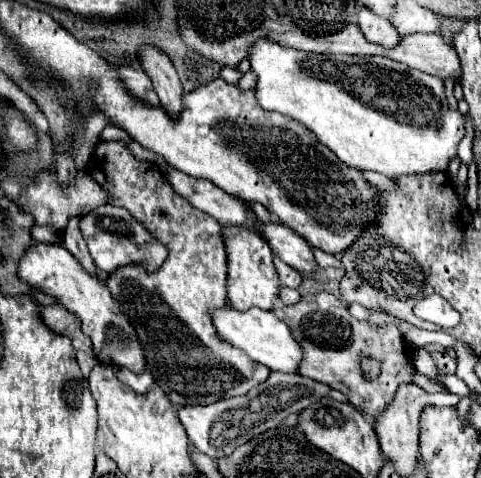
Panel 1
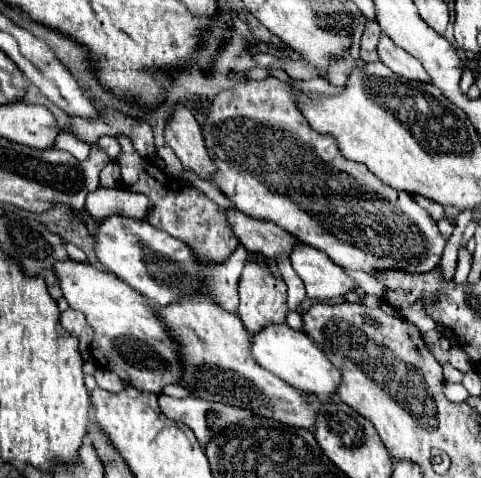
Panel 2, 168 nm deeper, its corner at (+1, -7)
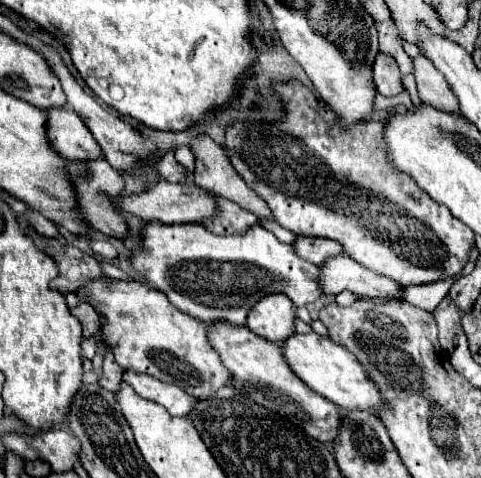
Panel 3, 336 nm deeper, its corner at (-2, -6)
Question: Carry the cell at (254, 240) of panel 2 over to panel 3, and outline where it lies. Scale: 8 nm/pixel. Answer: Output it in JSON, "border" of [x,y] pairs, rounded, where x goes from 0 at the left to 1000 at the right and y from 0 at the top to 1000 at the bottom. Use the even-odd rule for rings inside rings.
{"border":[[[617,494],[609,506],[609,523],[622,540],[634,540],[659,556],[684,536],[709,531],[709,515],[701,506],[676,498],[642,498],[642,494]]]}

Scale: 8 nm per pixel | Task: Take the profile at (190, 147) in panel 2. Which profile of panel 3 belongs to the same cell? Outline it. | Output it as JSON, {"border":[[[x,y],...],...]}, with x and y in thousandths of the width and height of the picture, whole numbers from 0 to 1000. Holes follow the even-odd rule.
{"border":[[[414,280],[405,285],[405,293],[397,297],[397,318],[405,326],[405,385],[443,402],[443,406],[459,406],[464,414],[476,414],[484,423],[493,423],[497,431],[505,431],[509,439],[526,444],[534,456],[555,456],[563,460],[563,444],[559,444],[559,431],[551,423],[543,423],[543,414],[534,414],[534,406],[526,397],[518,397],[518,389],[509,389],[505,372],[484,356],[476,331],[472,331],[472,318],[447,301],[430,280]]]}

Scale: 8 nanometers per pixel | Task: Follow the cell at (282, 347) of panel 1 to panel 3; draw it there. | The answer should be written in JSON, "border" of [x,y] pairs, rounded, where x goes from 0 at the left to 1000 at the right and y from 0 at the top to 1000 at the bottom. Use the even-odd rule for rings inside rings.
{"border":[[[655,695],[605,699],[584,720],[584,732],[609,782],[617,782],[617,791],[626,791],[651,820],[667,824],[692,845],[717,858],[784,858],[796,845],[784,808],[775,803],[775,795],[767,795],[763,778],[746,766],[742,749],[730,736],[721,736],[713,724],[688,715],[684,707],[663,703]]]}

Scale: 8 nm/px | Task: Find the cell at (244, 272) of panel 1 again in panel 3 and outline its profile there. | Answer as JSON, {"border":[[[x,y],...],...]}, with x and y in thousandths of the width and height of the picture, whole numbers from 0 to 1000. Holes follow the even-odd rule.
{"border":[[[555,615],[543,623],[514,661],[514,686],[534,703],[584,720],[613,695],[613,644],[593,615]]]}

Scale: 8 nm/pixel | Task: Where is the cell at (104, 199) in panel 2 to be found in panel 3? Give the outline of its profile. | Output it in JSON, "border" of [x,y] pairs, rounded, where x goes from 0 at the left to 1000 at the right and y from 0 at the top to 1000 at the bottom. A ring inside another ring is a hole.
{"border":[[[335,377],[314,397],[252,414],[252,444],[289,452],[297,460],[331,460],[343,469],[364,469],[364,464],[414,464],[422,456],[439,456],[451,444],[451,427],[430,402],[410,397],[405,385],[376,389],[376,385],[356,385],[356,381]]]}

